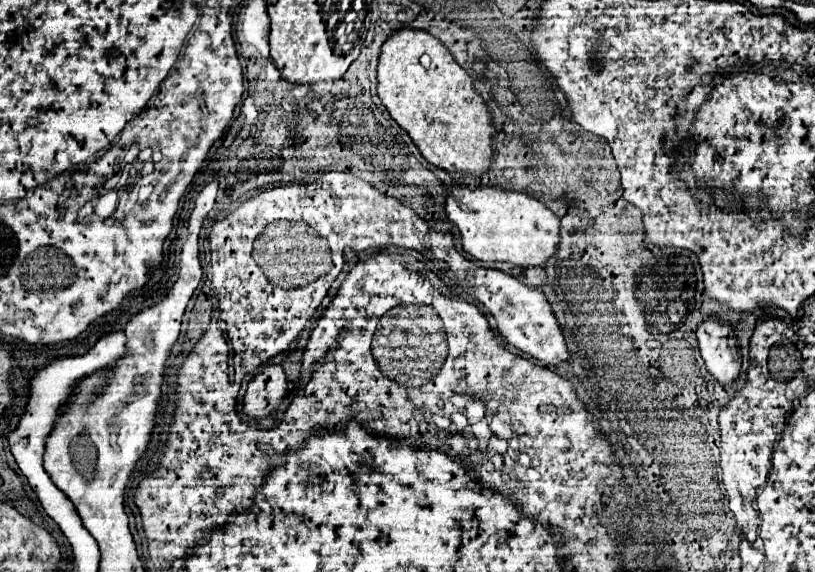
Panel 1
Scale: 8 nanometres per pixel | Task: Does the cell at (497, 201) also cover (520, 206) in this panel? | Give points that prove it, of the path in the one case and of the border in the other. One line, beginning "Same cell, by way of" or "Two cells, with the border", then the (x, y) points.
Same cell, by way of (508, 205)

